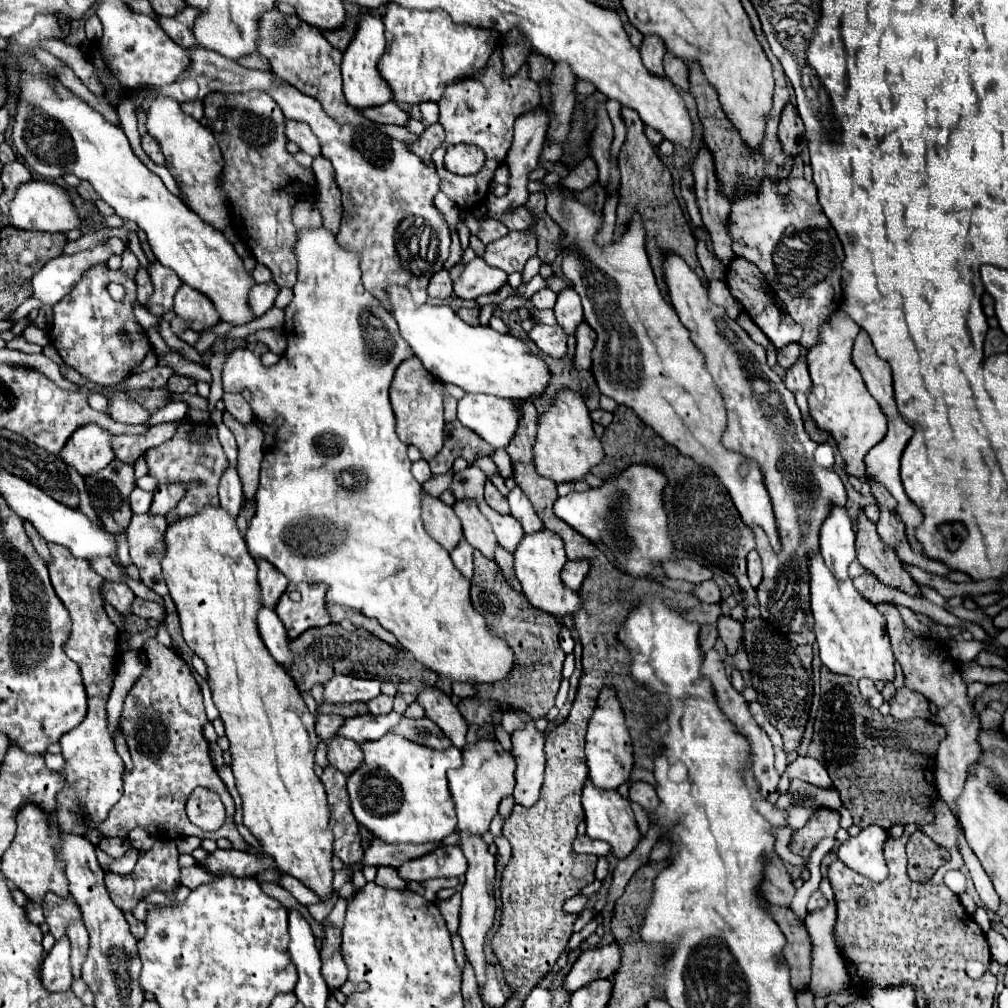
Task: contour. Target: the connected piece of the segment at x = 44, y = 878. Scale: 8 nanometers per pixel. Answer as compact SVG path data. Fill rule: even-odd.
M34 804L24 806L18 812L18 830L12 846L2 856L2 872L8 880L12 880L34 904L42 904L46 892L54 892L56 896L68 896L66 876L62 874L62 864L56 860L56 840L54 832L48 824L48 818Z

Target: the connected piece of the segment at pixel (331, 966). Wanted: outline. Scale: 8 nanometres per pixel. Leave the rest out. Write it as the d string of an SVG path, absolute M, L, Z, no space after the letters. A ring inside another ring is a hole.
M324 926L324 940L320 948L322 956L322 976L328 988L340 988L348 978L346 962L342 960L342 930L336 926Z

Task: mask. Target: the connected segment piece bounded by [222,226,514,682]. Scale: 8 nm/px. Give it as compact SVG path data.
M324 226L320 228L302 228L296 232L296 246L292 248L296 260L298 260L298 282L294 286L294 300L286 308L286 320L288 320L288 332L294 332L288 336L288 348L282 356L282 360L276 366L262 368L260 358L248 350L240 348L232 352L224 366L222 366L222 384L226 392L240 394L242 390L248 390L252 394L252 412L254 412L254 422L264 430L268 442L264 444L264 462L260 470L260 486L256 492L256 514L246 530L246 544L248 552L254 560L270 560L290 582L306 582L306 584L326 584L326 604L342 604L352 610L362 612L368 618L376 618L388 632L392 632L398 640L398 644L412 652L418 662L428 666L430 670L438 672L440 676L450 678L452 682L494 682L502 680L512 668L514 654L510 652L508 644L504 640L494 638L488 632L486 620L474 612L470 604L470 582L454 568L450 554L446 548L442 548L430 534L426 534L426 528L422 524L422 486L416 482L416 478L410 472L412 462L408 460L408 446L398 440L396 434L396 418L388 400L388 386L392 382L396 366L412 356L412 348L406 346L402 336L398 334L398 326L394 318L388 314L384 306L362 286L362 272L360 272L360 256L358 252L350 252L336 242L336 234Z

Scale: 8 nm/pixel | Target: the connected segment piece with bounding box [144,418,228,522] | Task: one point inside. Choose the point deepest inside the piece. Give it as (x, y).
(193, 455)

